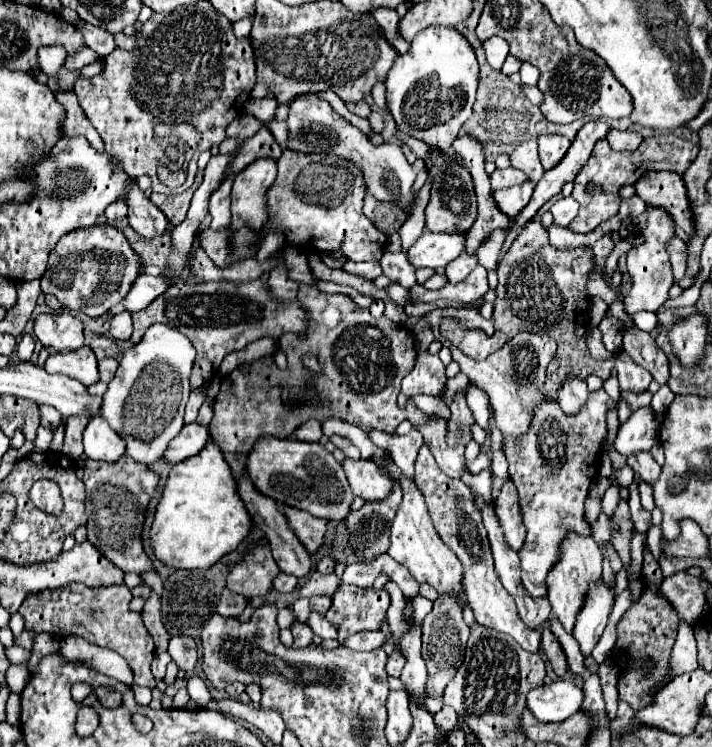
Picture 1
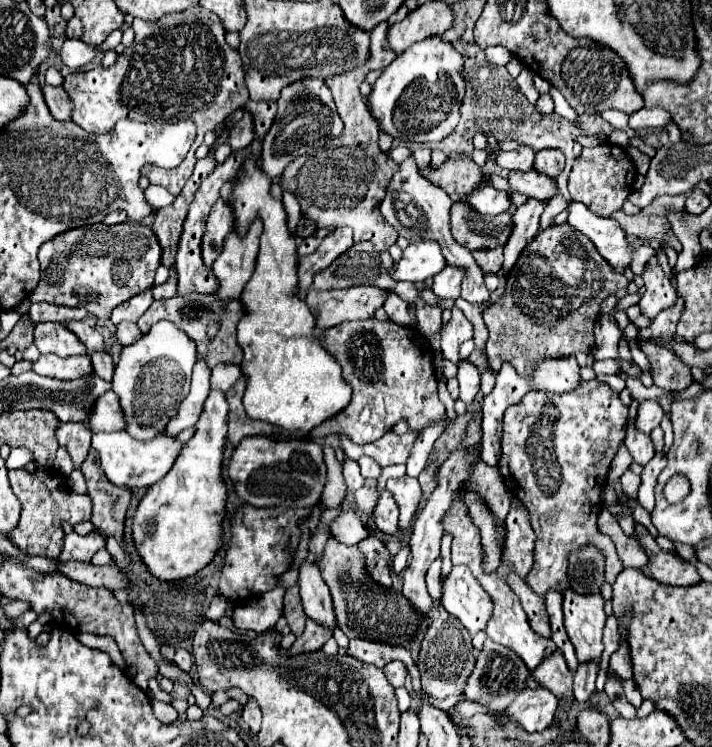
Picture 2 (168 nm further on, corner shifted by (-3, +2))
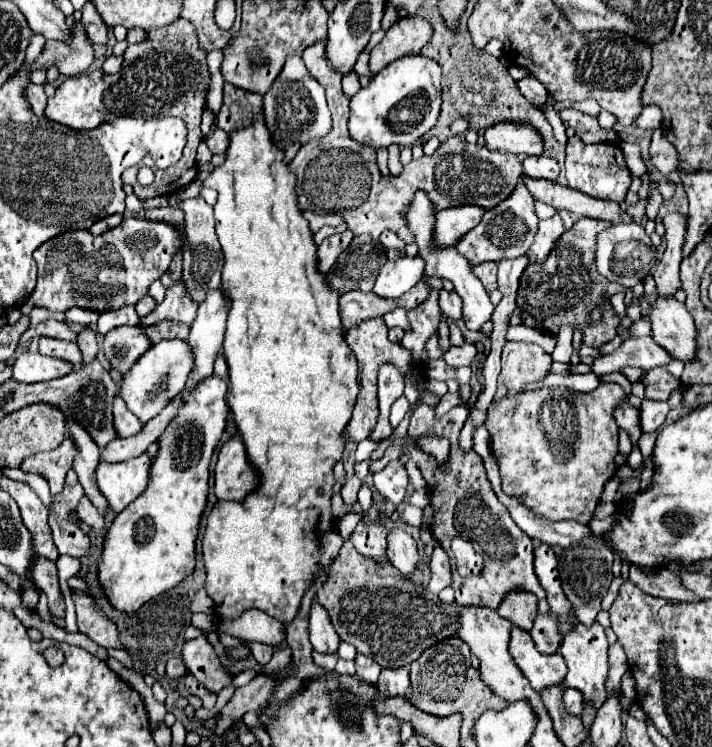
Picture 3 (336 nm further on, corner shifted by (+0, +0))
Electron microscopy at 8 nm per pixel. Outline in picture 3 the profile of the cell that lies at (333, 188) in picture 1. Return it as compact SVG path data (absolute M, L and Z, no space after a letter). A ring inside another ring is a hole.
M314 43L304 49L302 59L310 75L324 87L326 101L332 113L332 131L324 139L312 139L304 143L298 155L292 159L290 167L298 177L298 201L300 209L314 209L314 213L338 213L346 219L354 235L368 233L374 239L382 231L396 231L406 243L414 241L408 229L406 213L416 191L426 191L434 205L434 211L442 211L458 205L478 205L482 209L492 209L512 195L520 177L524 175L522 163L516 155L490 151L488 147L470 145L464 137L450 137L440 143L432 155L424 155L418 161L410 161L398 177L382 177L376 165L376 151L370 147L360 147L348 139L348 103L350 99L342 95L342 77L328 67L324 59L322 43Z

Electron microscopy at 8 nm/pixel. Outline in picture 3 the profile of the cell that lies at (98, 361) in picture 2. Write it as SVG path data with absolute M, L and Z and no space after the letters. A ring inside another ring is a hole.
M82 329L78 333L78 339L76 339L82 355L84 355L84 363L90 363L92 359L96 359L96 353L98 353L98 345L96 345L96 335L92 329Z

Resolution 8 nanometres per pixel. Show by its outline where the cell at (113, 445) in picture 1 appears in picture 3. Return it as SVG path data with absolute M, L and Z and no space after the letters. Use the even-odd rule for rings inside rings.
M212 373L210 377L202 379L192 391L184 391L182 395L182 407L178 409L176 417L166 427L164 435L158 437L158 455L154 461L144 453L136 459L128 459L124 463L102 463L96 469L98 489L106 497L108 507L116 515L114 523L106 531L102 555L98 559L98 583L108 597L110 605L116 607L120 613L136 613L146 601L158 597L160 593L176 587L184 577L188 577L194 571L194 545L198 535L198 521L202 517L202 511L206 507L208 499L208 475L210 475L210 459L216 449L216 445L222 439L226 417L228 417L228 405L224 399L224 393L228 391L228 385L222 377Z

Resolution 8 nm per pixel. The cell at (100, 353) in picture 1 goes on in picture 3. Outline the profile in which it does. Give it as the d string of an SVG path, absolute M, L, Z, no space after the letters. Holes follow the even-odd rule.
M46 319L46 321L38 323L36 327L28 329L28 331L21 336L19 343L30 341L34 335L44 335L44 337L52 337L52 339L76 341L76 333L74 333L64 321L56 321L56 319Z

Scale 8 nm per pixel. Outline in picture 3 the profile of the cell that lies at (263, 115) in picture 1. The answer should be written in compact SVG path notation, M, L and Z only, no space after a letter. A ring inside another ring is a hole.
M212 129L204 139L212 153L224 153L228 149L228 133L224 133L220 129Z

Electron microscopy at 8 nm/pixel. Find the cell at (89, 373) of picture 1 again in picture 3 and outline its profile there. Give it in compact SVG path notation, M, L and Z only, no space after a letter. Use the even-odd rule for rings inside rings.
M28 351L16 357L12 365L12 379L18 383L40 383L68 375L68 371L72 371L70 363Z

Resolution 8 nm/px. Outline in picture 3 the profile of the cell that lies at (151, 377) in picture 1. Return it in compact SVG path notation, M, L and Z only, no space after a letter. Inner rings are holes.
M164 339L152 345L132 367L128 375L122 377L120 397L126 401L128 409L142 421L148 423L156 417L186 385L188 375L194 369L194 355L188 341L182 339Z

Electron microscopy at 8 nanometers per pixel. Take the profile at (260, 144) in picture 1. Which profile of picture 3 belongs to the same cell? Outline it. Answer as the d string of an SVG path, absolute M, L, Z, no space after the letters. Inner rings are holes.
M176 283L176 287L166 291L166 299L150 315L140 319L140 325L152 327L164 319L192 325L192 321L196 319L196 309L198 309L198 305L192 303L192 299L188 299L188 295L184 295L184 283Z

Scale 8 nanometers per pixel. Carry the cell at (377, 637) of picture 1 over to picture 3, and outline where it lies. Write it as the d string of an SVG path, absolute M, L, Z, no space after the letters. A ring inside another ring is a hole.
M358 655L356 657L356 677L360 681L366 681L366 683L372 683L376 685L376 679L378 679L378 673L380 673L380 665L376 665L376 661L364 657L364 655Z

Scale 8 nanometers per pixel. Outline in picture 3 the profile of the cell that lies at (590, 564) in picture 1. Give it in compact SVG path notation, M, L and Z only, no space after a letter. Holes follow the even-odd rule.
M578 623L576 627L572 627L572 631L566 635L566 639L560 647L560 655L564 657L564 661L568 665L568 675L566 675L564 685L580 691L584 697L584 705L592 705L596 711L608 699L608 693L606 693L608 647L610 645L608 645L604 627L600 627L600 623L596 623L596 627L584 627L582 623Z

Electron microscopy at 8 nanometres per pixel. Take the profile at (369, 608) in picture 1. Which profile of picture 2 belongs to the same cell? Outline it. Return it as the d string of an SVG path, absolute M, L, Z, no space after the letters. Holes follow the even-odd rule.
M369 535L359 545L359 551L365 555L365 573L383 587L391 587L389 575L389 551L377 535Z

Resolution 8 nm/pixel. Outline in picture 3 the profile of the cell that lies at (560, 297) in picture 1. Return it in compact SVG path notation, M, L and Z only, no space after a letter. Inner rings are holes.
M580 219L576 221L572 231L566 231L550 251L544 265L528 265L518 289L518 307L516 311L522 315L528 327L540 331L556 331L556 327L570 323L572 327L584 327L584 343L588 347L600 347L614 339L616 327L620 325L620 317L614 313L612 305L602 301L602 293L606 293L612 283L604 279L596 269L596 237L600 231L612 227L610 221L596 221L596 219ZM592 307L604 309L604 323L596 323L596 327L588 327L584 319L588 319L588 311Z

